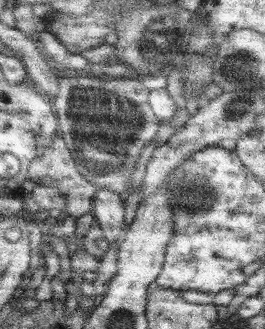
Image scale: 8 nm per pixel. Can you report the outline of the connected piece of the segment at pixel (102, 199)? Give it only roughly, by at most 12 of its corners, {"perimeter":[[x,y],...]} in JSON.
{"perimeter":[[98,190],[93,217],[109,244],[124,231],[124,198]]}

